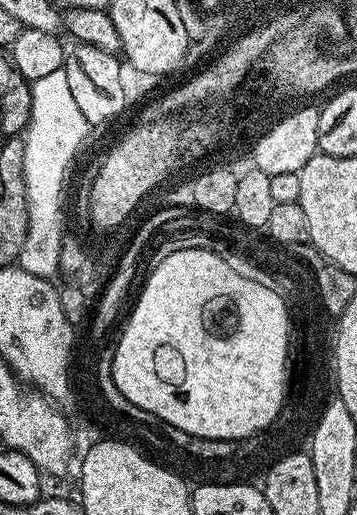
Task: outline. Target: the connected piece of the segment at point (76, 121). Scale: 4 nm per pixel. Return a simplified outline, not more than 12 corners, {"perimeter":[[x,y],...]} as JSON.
{"perimeter":[[64,68],[34,81],[16,263],[53,280],[66,171],[90,132]]}

